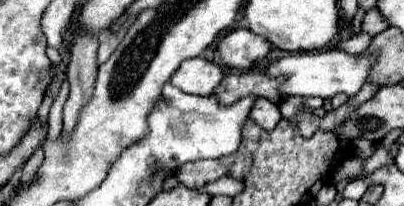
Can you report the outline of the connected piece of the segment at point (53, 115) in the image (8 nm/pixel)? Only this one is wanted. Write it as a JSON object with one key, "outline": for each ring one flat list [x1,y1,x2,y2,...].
{"outline":[[64,81,62,89,60,89,60,93,58,93,58,97,56,97,54,105,52,105,52,109,50,109,50,115,48,115,48,123,50,123,50,127,48,127,48,139,56,137,56,133,62,131,62,107,64,107,64,103,68,99,68,91,70,91,70,83]]}

